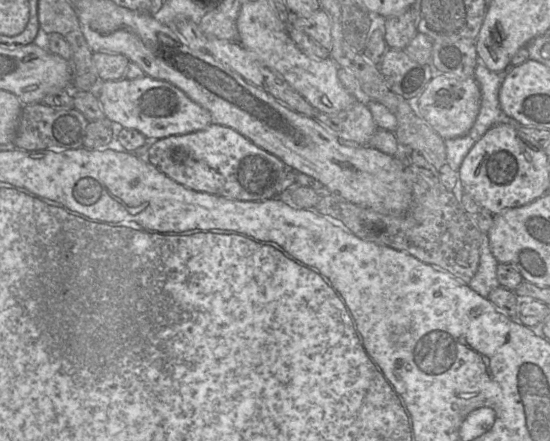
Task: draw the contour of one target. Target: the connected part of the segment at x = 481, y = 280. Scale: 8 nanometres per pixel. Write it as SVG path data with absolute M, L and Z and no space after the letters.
M482 233L479 267L468 285L483 298L487 298L490 292L499 286L498 264L491 252L488 235Z

